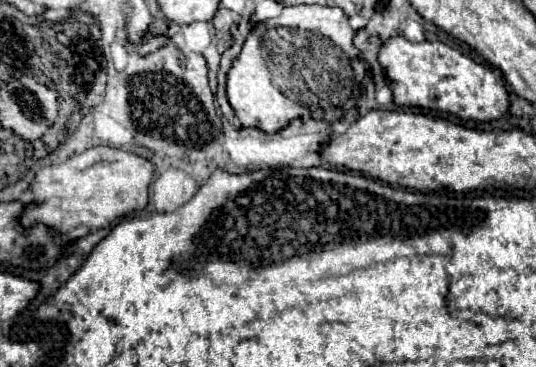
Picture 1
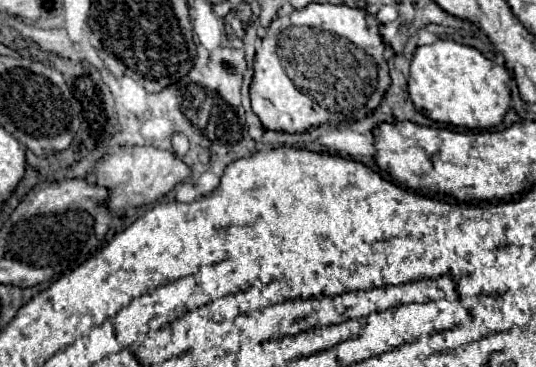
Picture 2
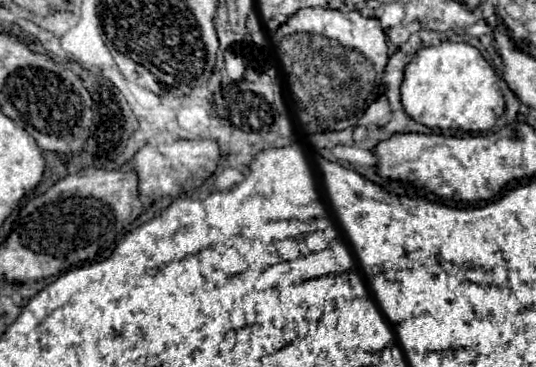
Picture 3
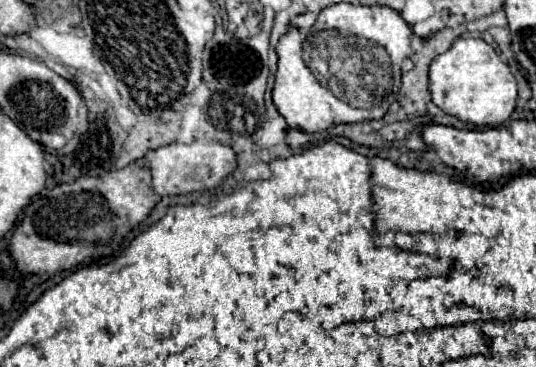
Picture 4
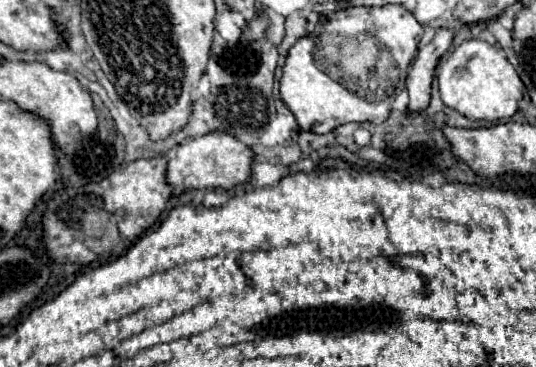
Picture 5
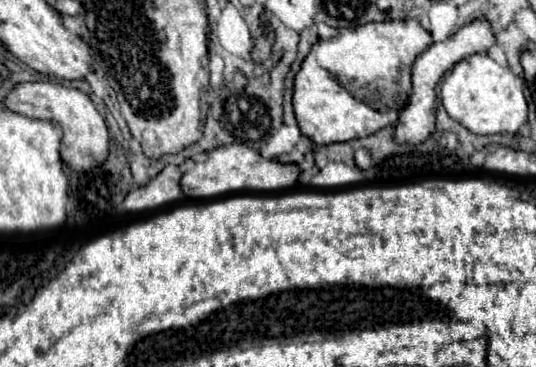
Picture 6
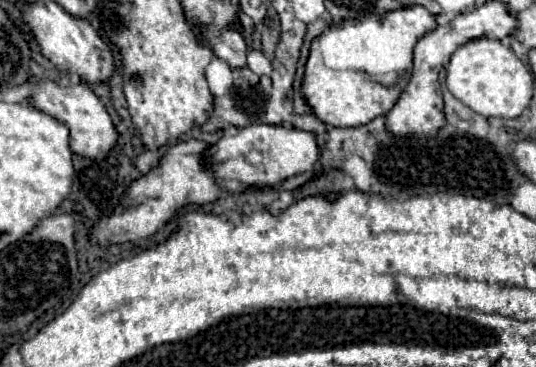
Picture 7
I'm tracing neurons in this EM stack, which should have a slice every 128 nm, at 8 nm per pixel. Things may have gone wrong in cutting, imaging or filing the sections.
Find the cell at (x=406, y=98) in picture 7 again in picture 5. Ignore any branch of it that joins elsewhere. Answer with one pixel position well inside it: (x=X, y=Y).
(x=419, y=82)

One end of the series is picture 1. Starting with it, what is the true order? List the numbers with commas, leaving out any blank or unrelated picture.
1, 2, 3, 4, 5, 6, 7

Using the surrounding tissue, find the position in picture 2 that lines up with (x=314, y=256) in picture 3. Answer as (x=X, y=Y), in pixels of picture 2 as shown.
(x=299, y=263)

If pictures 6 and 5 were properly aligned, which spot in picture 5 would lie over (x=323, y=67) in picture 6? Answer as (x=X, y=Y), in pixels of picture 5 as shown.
(x=322, y=53)

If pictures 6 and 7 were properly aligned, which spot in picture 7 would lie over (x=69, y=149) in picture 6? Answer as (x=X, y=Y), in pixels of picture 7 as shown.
(x=68, y=137)

